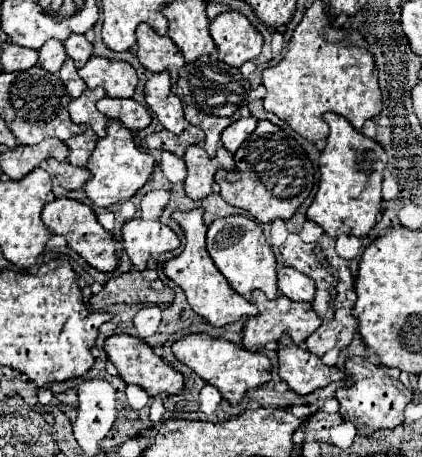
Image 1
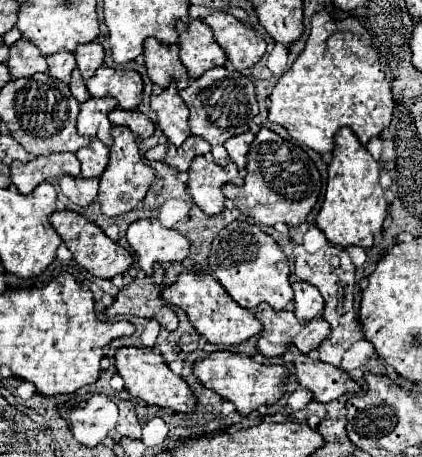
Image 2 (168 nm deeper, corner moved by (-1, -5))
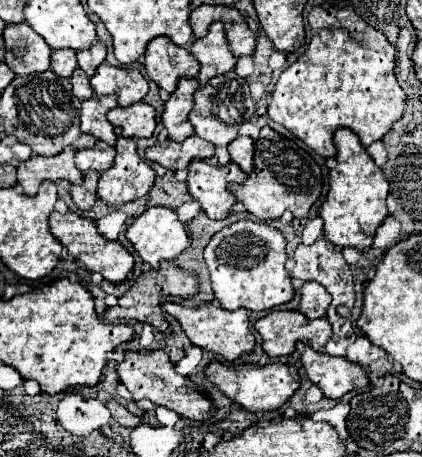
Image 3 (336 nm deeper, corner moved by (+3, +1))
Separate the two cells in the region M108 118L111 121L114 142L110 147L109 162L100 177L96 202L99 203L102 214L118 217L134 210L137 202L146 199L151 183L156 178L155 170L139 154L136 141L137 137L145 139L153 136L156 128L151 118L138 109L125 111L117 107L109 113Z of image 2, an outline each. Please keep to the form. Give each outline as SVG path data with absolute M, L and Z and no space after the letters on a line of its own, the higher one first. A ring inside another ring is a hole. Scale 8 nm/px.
M117 107L109 113L108 118L111 121L111 125L126 126L135 137L141 139L153 136L156 130L151 118L138 109L125 111Z
M112 125L113 144L110 147L109 162L100 177L96 202L101 207L101 213L108 217L118 217L144 201L151 183L156 178L156 172L148 165L147 160L139 154L139 148L134 134L126 126Z

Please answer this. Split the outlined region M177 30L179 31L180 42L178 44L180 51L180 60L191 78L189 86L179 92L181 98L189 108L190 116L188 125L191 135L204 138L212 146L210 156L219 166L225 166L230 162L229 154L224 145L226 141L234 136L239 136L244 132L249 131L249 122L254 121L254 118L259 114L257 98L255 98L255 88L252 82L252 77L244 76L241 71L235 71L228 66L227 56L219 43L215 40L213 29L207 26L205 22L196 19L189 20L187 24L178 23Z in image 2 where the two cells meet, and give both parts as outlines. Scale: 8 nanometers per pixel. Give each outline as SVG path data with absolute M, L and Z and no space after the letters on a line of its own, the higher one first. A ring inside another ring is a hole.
M196 19L189 20L187 24L178 23L180 42L178 44L180 51L180 60L188 72L191 79L200 78L205 72L213 68L228 66L227 56L219 43L215 40L213 29L207 26L205 22Z
M229 66L218 67L205 72L200 78L191 79L189 86L179 92L189 108L188 125L191 135L204 138L212 146L210 156L219 166L230 162L224 145L234 136L249 131L249 122L259 114L252 77L244 76Z

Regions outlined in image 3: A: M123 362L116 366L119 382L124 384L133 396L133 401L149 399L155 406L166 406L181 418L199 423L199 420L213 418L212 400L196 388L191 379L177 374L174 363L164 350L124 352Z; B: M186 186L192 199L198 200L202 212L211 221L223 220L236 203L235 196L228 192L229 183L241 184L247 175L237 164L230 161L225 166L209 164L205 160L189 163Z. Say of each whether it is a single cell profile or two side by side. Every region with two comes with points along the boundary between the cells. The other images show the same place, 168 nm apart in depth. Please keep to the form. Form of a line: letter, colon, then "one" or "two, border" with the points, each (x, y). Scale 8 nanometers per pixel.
A: one
B: one

